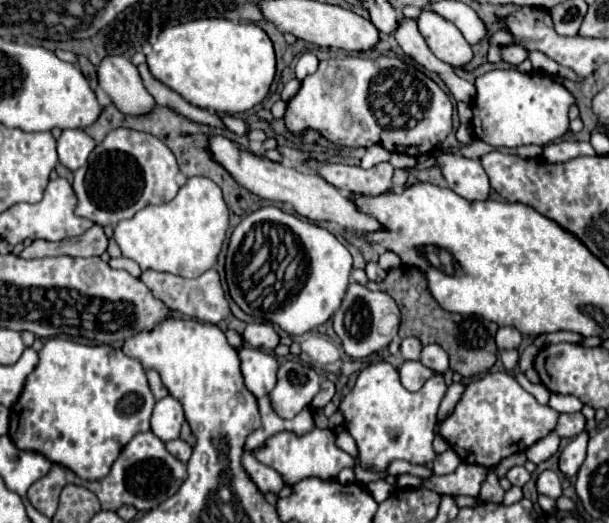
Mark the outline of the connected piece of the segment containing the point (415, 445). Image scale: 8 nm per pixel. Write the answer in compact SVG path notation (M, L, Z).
M386 361L368 365L360 371L354 389L340 403L346 429L358 447L358 465L372 473L386 473L388 465L398 459L418 465L434 461L436 453L432 441L438 425L436 413L446 389L448 385L444 383L444 377L434 375L422 385L422 389L410 393L400 385L398 371Z

